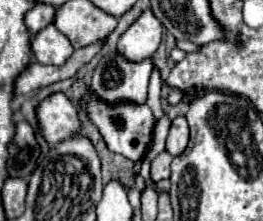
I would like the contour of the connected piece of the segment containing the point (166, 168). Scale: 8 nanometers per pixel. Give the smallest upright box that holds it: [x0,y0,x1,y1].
[150,151,172,183]

